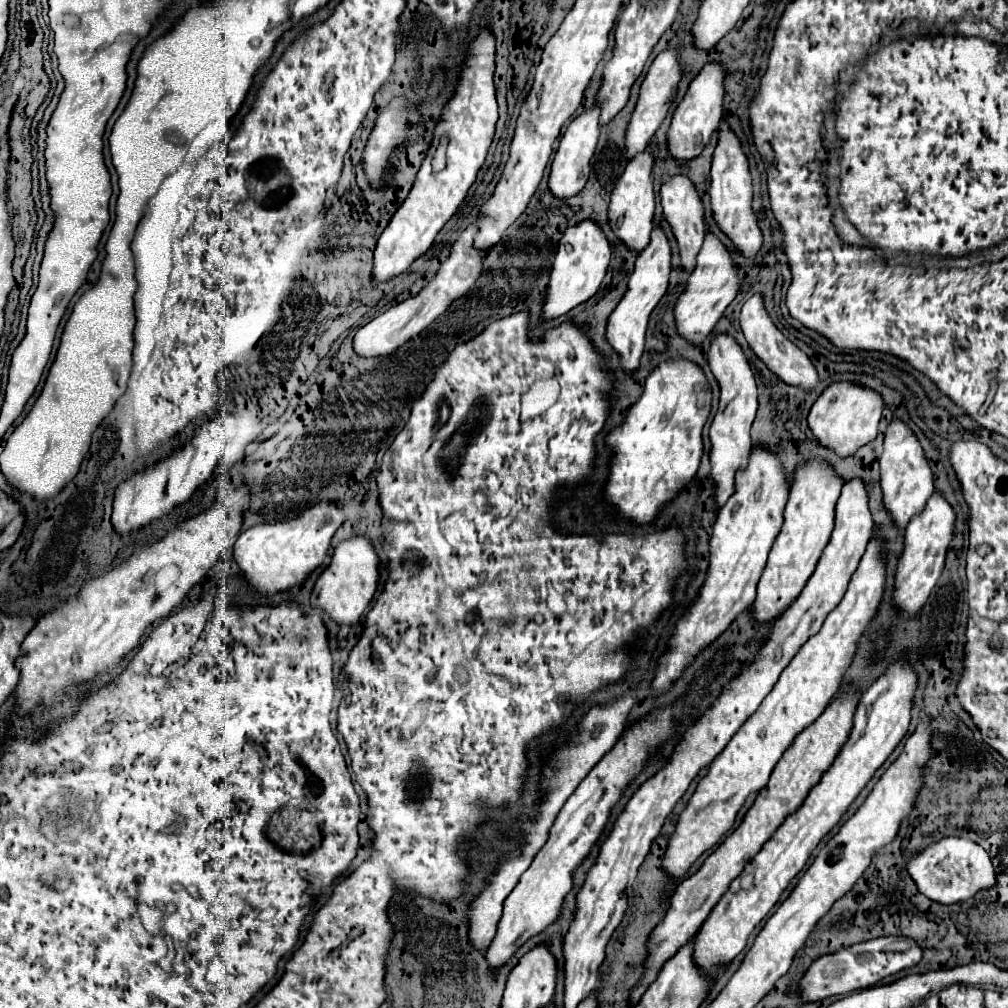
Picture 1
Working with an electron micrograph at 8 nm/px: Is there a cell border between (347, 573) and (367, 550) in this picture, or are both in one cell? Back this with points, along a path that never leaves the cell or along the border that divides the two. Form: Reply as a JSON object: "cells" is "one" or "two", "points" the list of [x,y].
{"cells":"one","points":[[353,562]]}

